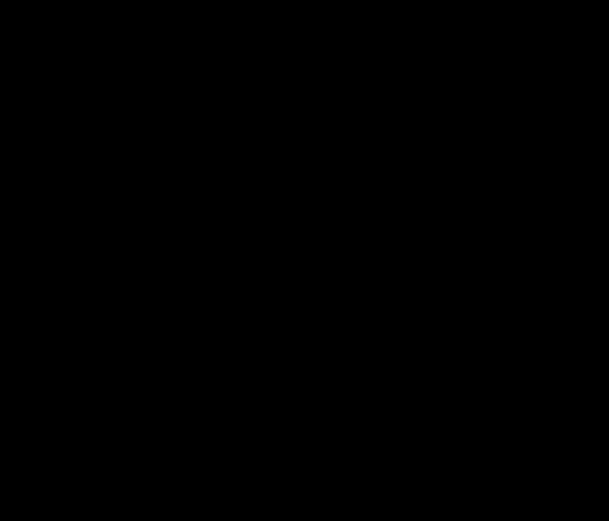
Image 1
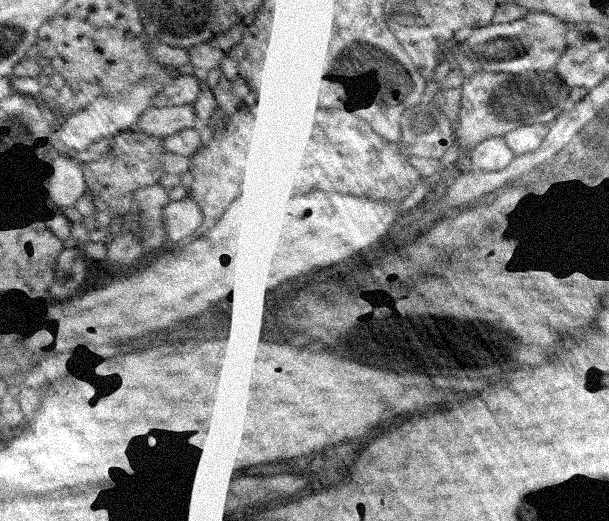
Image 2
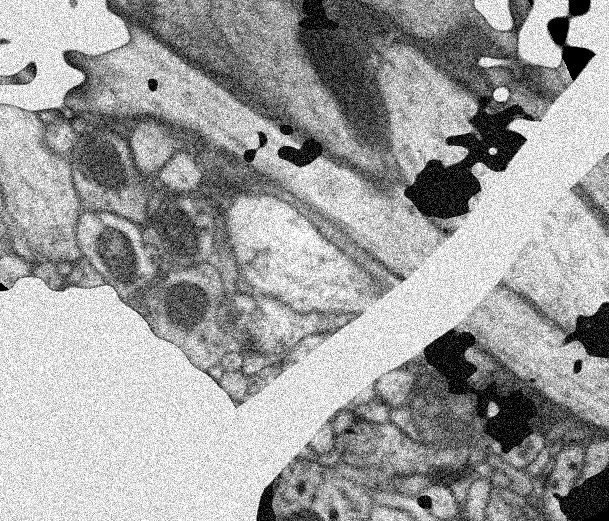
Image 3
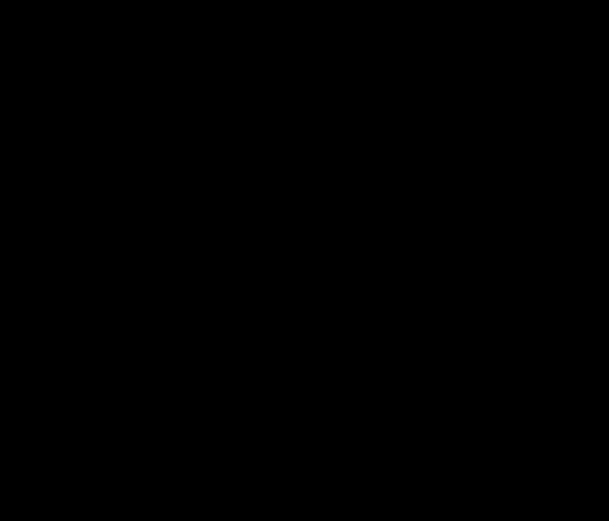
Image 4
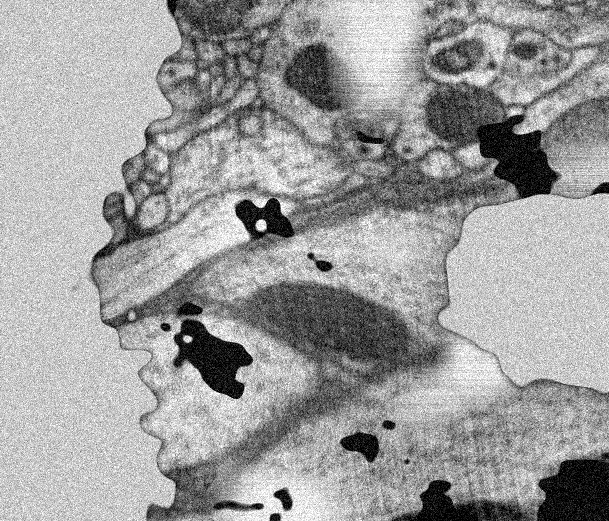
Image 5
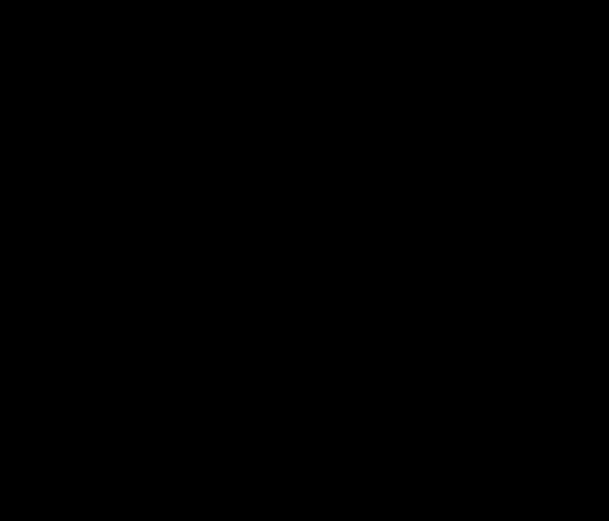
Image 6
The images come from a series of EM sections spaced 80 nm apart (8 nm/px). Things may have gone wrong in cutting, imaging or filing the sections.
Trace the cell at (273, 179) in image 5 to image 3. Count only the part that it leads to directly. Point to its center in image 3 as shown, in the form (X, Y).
(272, 329)

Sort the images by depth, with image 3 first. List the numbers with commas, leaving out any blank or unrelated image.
3, 2, 5

